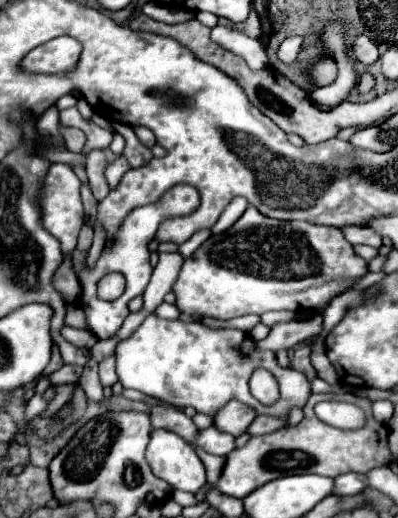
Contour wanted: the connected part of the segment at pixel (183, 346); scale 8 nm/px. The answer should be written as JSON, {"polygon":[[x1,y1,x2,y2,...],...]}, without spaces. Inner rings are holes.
{"polygon":[[148,316,146,322,142,322,140,328,130,338,122,340,116,346,116,374,118,374,118,380,122,382,124,388,140,390,142,394,164,400,164,402,168,402,172,406,178,406,178,408,192,406,192,408,196,408,196,412,202,412,202,414,208,414,208,416,216,416,216,412,230,398,236,398,242,404,250,406,252,410,256,410,256,414,266,414,266,416,276,416,276,418,286,418,292,408,304,407,311,395,311,386,302,372,280,368,276,364,274,352,270,352,270,350,256,352,254,342,248,336,242,338,242,348,238,348,236,344,226,342,224,334,244,334,244,332,240,332,240,330,212,330,212,328,206,328,198,322,180,322,180,320,164,320,164,318,158,318,158,316],[256,368,264,368,264,370,272,372,272,376,278,380,278,386,280,386,278,404,272,404,272,406,258,404,254,400,254,396,250,394,248,380,250,380,250,376]]}

